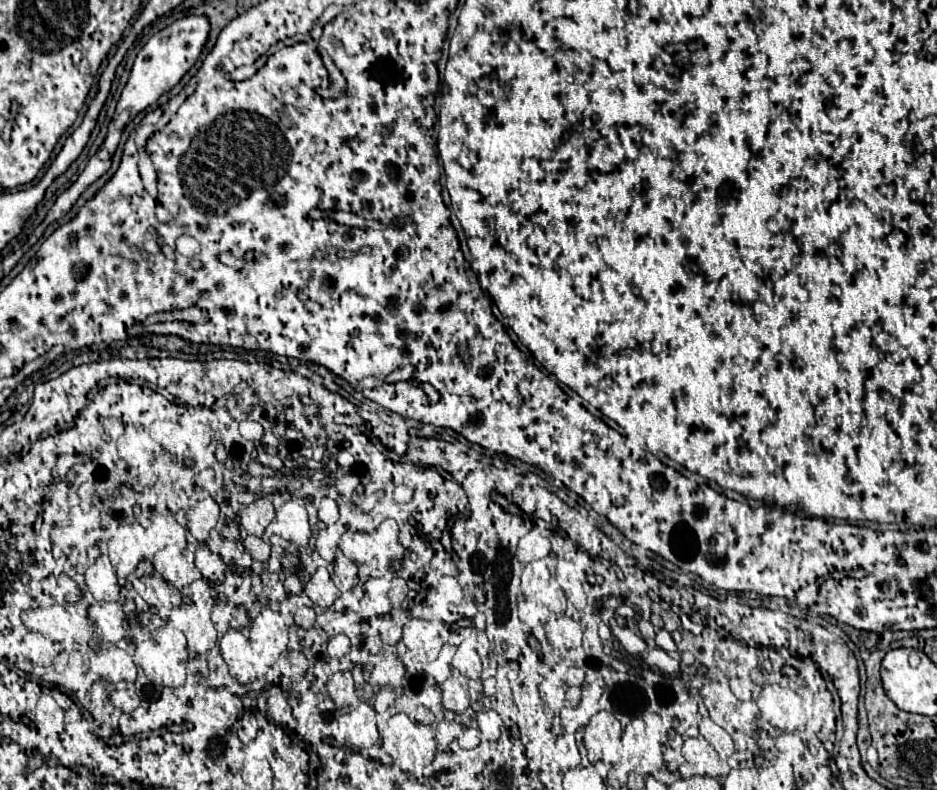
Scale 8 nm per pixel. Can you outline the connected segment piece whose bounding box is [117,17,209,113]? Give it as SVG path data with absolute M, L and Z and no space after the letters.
M183 17L159 33L155 33L147 45L137 53L137 59L133 63L133 69L129 73L129 81L123 87L123 93L117 103L117 113L129 111L129 113L139 113L145 107L153 105L163 93L171 91L181 77L195 65L199 59L203 45L209 35L209 21L207 17Z

